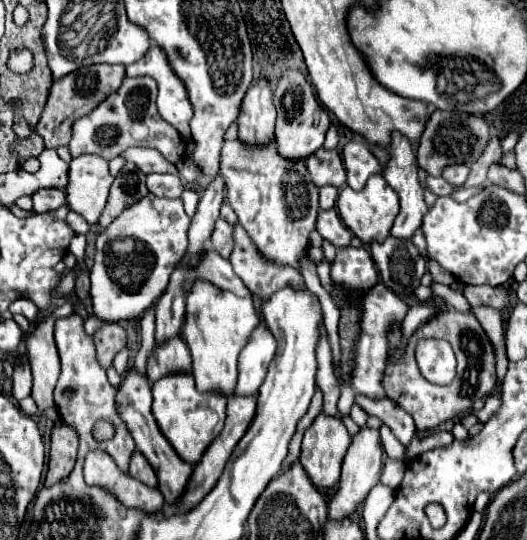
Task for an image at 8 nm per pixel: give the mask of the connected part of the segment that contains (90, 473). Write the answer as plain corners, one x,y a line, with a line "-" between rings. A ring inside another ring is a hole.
89,451
83,469
87,485
97,485
111,493
121,505
139,509
147,515
163,509
163,495
145,483
117,469
115,461
105,451

